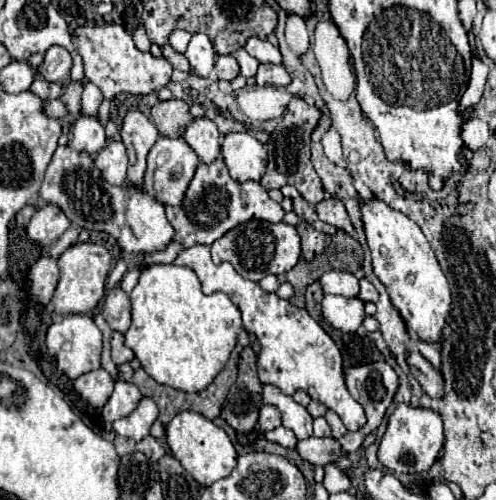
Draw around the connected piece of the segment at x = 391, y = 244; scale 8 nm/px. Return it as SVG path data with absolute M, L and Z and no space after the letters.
M379 199L365 201L361 207L367 243L373 257L373 271L387 287L391 303L405 319L407 327L427 343L443 341L443 327L451 311L451 291L439 261L417 223L401 211L387 207Z

